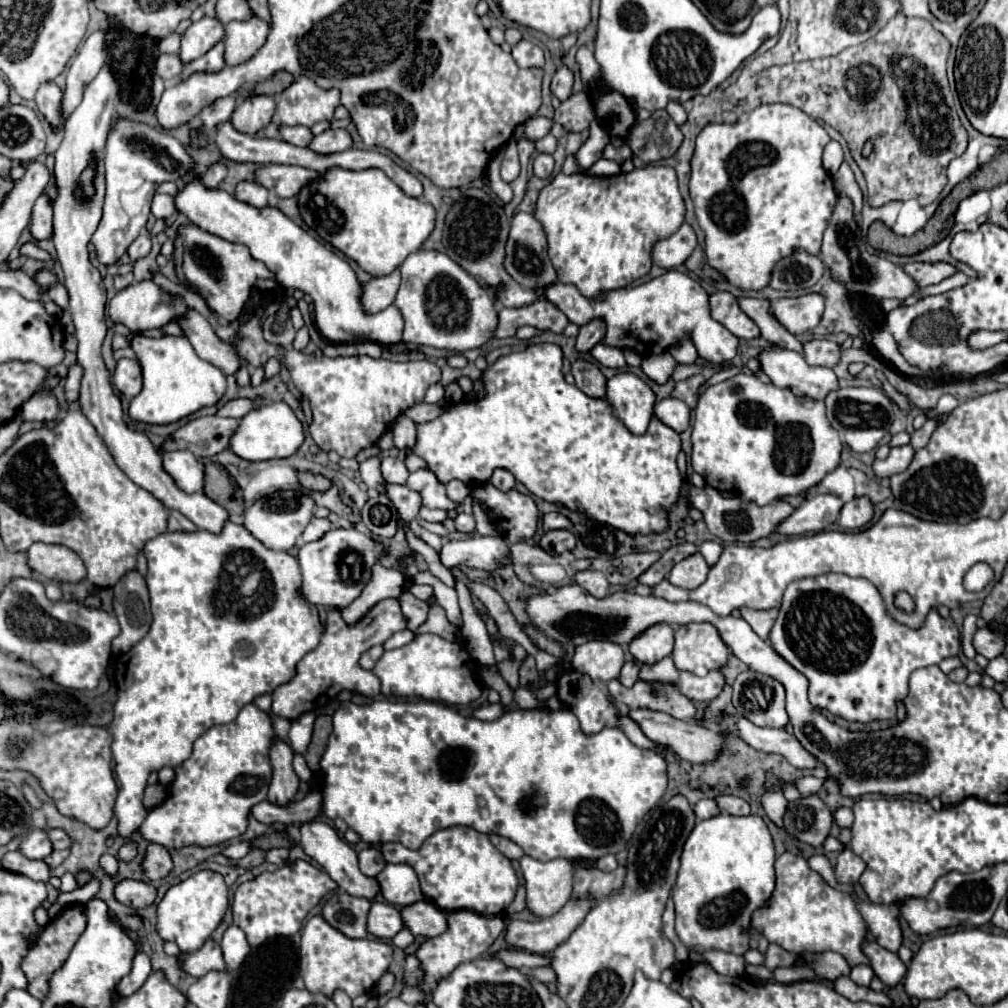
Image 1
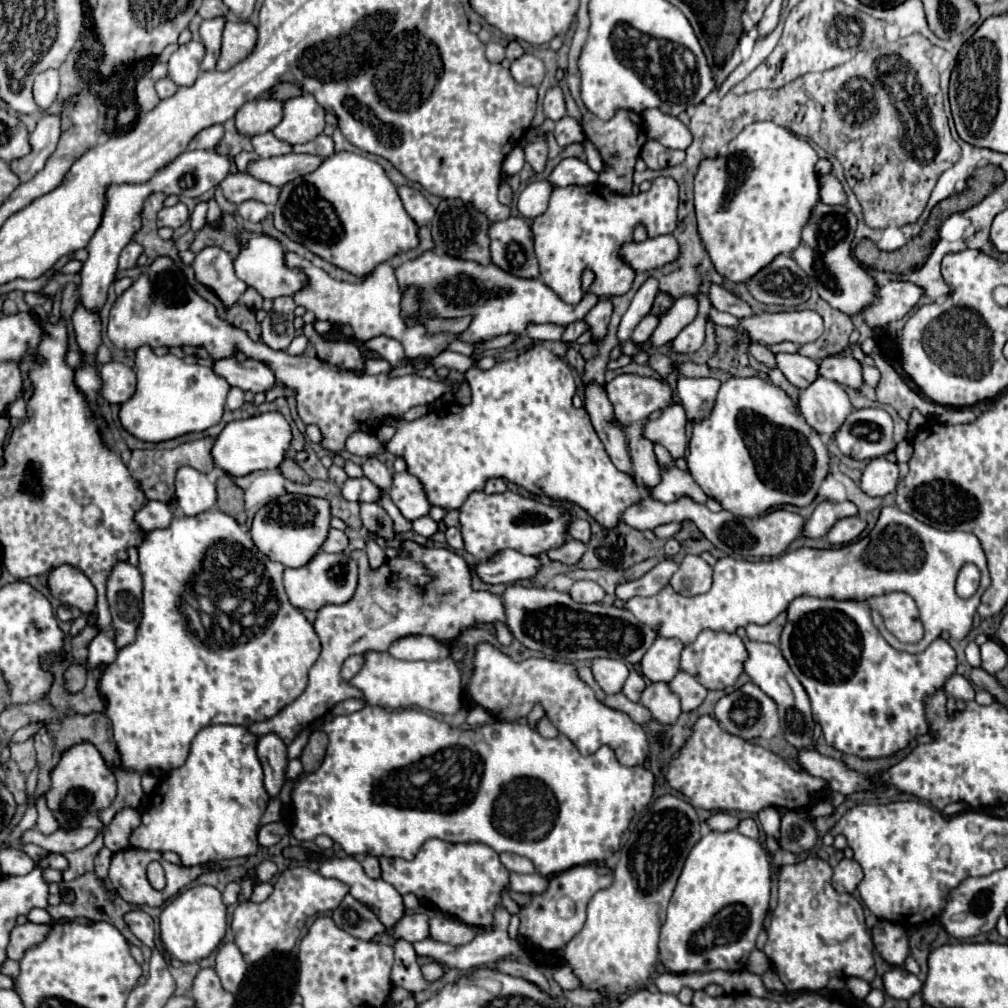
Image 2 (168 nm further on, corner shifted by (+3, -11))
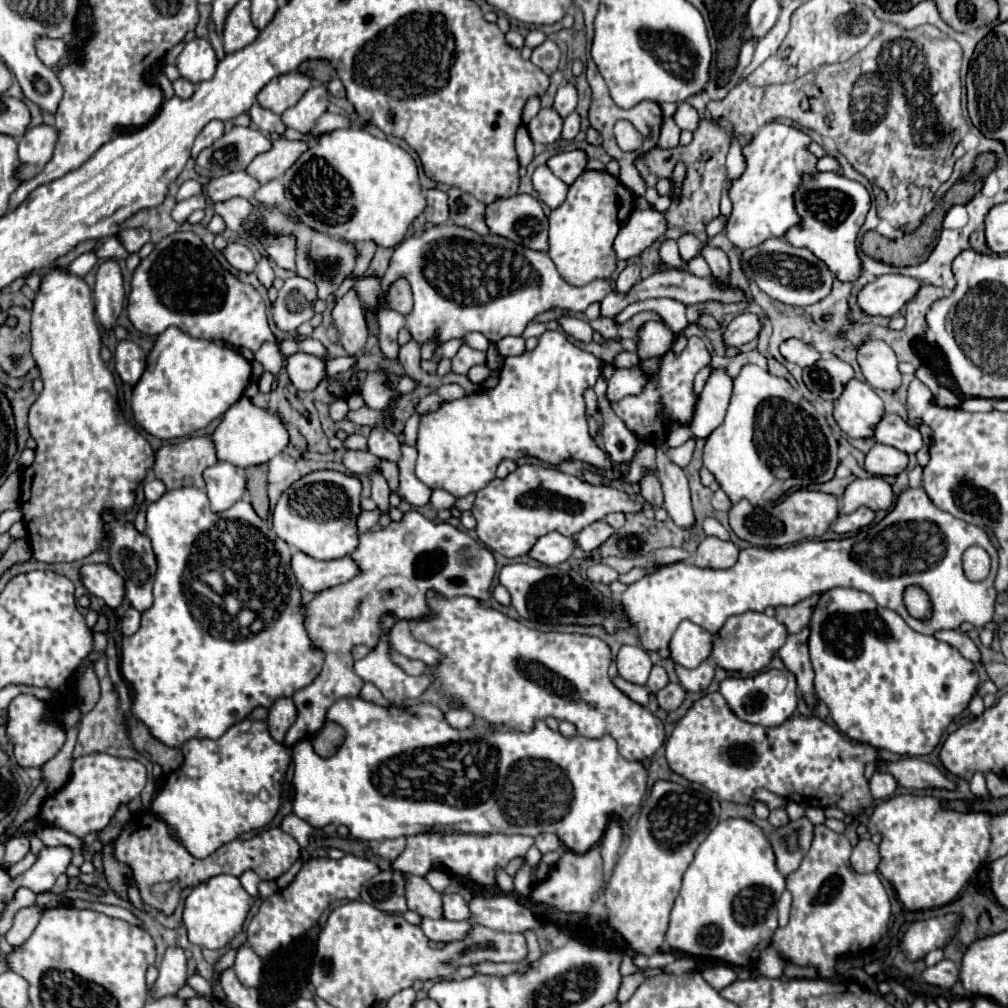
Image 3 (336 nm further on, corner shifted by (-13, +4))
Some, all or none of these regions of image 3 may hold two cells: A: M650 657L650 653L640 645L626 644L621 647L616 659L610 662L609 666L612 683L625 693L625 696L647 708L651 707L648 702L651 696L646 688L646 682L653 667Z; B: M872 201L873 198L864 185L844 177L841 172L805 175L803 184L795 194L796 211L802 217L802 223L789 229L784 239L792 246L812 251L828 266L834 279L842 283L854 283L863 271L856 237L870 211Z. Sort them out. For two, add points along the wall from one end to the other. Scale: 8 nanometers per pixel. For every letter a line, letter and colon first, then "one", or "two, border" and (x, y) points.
A: two, border (615, 660), (617, 672), (621, 676), (630, 682), (645, 686)
B: one

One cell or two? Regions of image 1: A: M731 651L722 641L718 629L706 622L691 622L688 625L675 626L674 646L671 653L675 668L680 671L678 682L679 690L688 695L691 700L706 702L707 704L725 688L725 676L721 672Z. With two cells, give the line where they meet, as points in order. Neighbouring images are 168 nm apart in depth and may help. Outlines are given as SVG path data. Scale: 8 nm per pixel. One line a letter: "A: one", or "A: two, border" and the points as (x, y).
A: two, border (720, 668), (713, 668), (704, 675), (697, 675), (687, 670), (680, 672)

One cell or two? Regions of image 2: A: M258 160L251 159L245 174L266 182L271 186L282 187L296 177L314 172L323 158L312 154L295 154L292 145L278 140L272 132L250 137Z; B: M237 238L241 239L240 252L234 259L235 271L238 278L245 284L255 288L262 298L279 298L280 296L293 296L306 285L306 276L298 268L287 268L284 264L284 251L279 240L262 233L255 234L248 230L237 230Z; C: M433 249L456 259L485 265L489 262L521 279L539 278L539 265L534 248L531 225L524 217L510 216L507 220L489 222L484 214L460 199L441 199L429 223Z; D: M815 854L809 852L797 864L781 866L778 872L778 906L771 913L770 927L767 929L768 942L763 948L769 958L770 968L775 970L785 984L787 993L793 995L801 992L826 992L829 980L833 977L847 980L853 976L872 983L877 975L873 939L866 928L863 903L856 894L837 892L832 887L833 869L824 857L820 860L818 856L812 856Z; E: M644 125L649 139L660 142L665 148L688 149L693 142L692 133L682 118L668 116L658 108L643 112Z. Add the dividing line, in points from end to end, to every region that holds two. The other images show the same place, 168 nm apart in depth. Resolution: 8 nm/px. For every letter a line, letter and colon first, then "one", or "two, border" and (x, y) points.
A: two, border (292, 153), (275, 155), (259, 158)
B: one
C: two, border (491, 222), (487, 227), (489, 258), (491, 261)
D: one
E: one

